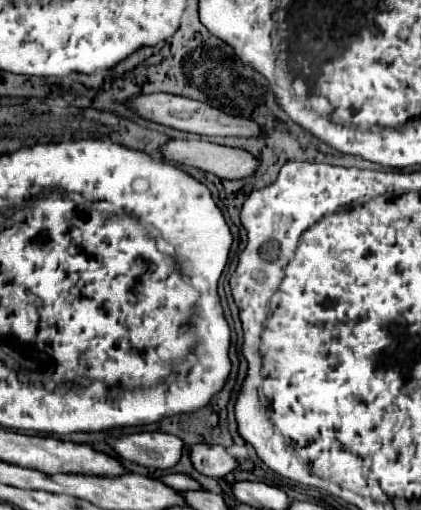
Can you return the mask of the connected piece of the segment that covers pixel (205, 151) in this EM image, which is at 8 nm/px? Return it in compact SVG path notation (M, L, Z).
M168 141L162 153L166 161L192 165L228 181L248 179L260 167L260 159L252 153L208 141Z

